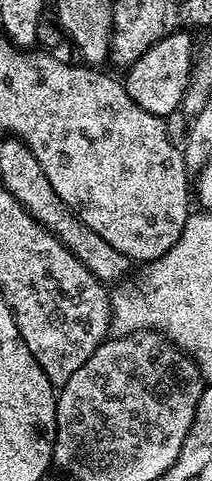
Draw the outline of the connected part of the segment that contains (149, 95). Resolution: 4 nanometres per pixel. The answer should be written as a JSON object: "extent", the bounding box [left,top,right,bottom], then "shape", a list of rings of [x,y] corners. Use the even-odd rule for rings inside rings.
{"extent":[122,31,194,117],"shape":[[[175,31],[169,35],[164,35],[138,61],[134,61],[131,67],[127,68],[122,82],[126,93],[146,113],[154,113],[161,117],[177,114],[180,111],[180,102],[188,88],[188,79],[192,76],[192,66],[194,64],[194,47],[192,51],[193,36],[186,31]]]}

